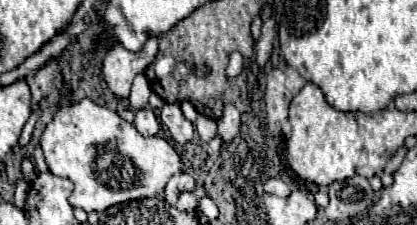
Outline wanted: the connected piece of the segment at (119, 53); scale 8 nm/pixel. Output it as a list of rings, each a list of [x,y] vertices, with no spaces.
[[[156,36],[148,38],[144,48],[138,52],[130,52],[122,44],[112,44],[106,52],[104,66],[102,66],[102,74],[104,74],[108,88],[118,98],[128,98],[134,76],[144,72],[154,62],[156,52],[158,52]]]

